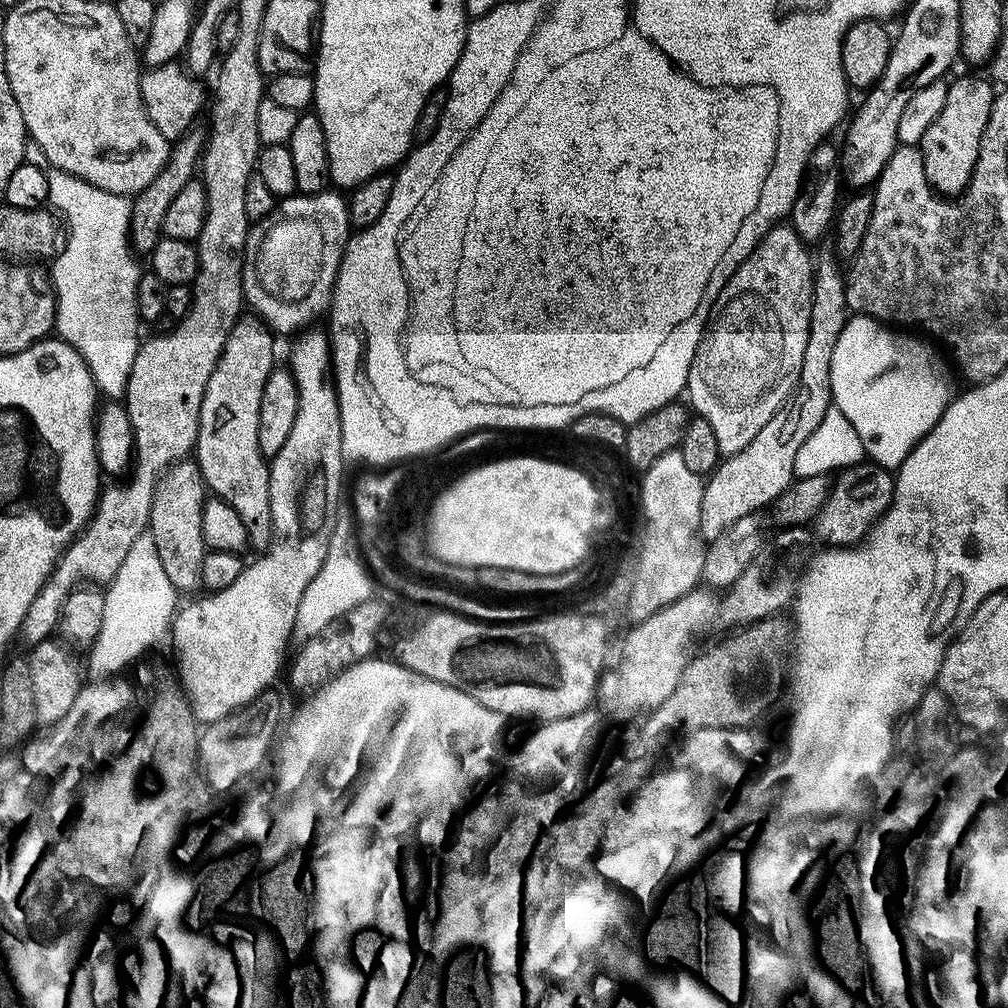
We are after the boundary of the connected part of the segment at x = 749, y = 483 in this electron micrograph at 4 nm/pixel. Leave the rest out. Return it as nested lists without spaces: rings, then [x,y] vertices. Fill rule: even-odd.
[[[831,251],[828,252],[822,253],[820,260],[818,256],[814,264],[810,326],[796,387],[774,418],[770,418],[770,422],[766,422],[766,426],[762,426],[762,430],[750,438],[750,446],[742,446],[738,454],[723,457],[704,480],[700,523],[704,526],[716,524],[716,532],[725,532],[734,526],[734,522],[738,522],[738,518],[757,515],[767,504],[768,507],[775,505],[796,476],[794,458],[798,458],[802,442],[806,442],[806,438],[818,430],[818,422],[822,422],[822,418],[826,418],[826,410],[833,407],[830,358],[834,358],[834,346],[838,342],[838,334],[842,334],[846,326],[850,309],[844,293],[845,273],[842,268],[840,272],[836,265],[837,257]]]

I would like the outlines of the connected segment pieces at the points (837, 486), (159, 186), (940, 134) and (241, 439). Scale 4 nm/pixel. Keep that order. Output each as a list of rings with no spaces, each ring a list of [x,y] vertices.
[[[861,462],[843,469],[832,480],[828,501],[816,515],[814,521],[815,539],[817,541],[829,540],[829,545],[832,548],[850,548],[859,545],[888,511],[892,504],[893,487],[893,473],[878,464]]]
[[[193,126],[189,128],[179,140],[171,145],[168,161],[166,166],[162,166],[162,170],[158,170],[158,178],[154,178],[154,182],[150,182],[150,186],[146,186],[142,191],[131,197],[132,213],[128,223],[128,238],[133,253],[151,254],[164,231],[164,218],[166,210],[170,208],[170,202],[174,202],[174,198],[178,194],[182,194],[186,182],[190,182],[197,175],[198,169],[201,167],[209,133],[207,127],[200,127]]]
[[[960,76],[948,85],[946,104],[942,114],[930,122],[926,134],[922,134],[918,151],[922,158],[922,170],[932,191],[944,198],[955,198],[967,188],[974,166],[978,162],[978,150],[982,146],[982,134],[986,122],[990,122],[990,110],[996,101],[997,89],[993,81],[980,76]]]
[[[240,318],[229,330],[224,349],[202,394],[194,464],[205,489],[236,511],[248,535],[248,544],[260,548],[256,550],[264,550],[272,541],[272,519],[268,506],[269,461],[258,446],[258,414],[266,378],[274,367],[274,336],[267,324],[251,319]]]

